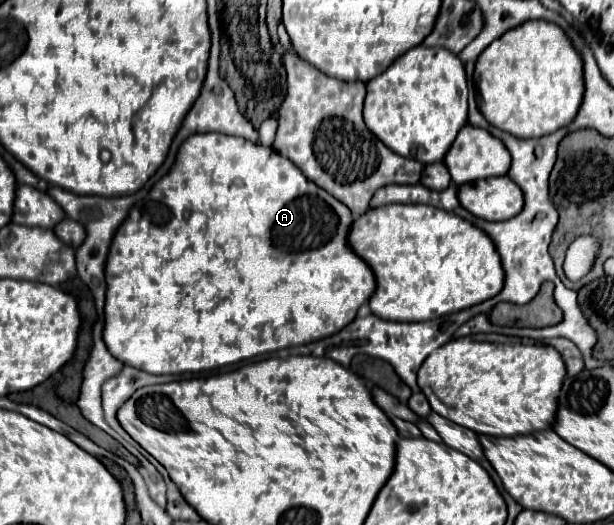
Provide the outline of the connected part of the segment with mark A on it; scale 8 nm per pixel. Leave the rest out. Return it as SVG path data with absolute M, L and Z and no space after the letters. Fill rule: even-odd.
M203 133L189 137L179 147L177 161L169 171L169 175L157 181L153 191L149 191L149 195L145 197L145 201L137 203L131 209L127 221L123 221L121 229L117 229L117 235L109 249L105 341L107 347L111 349L111 355L123 361L125 365L143 369L153 375L181 375L181 373L211 371L279 349L307 345L311 341L325 339L335 331L341 331L357 317L359 307L367 303L369 297L375 293L375 275L371 267L357 253L353 253L349 245L351 225L353 225L351 209L325 189L309 181L303 173L299 173L299 167L291 165L291 161L275 153L275 149L251 143L241 137L227 137L219 133Z

